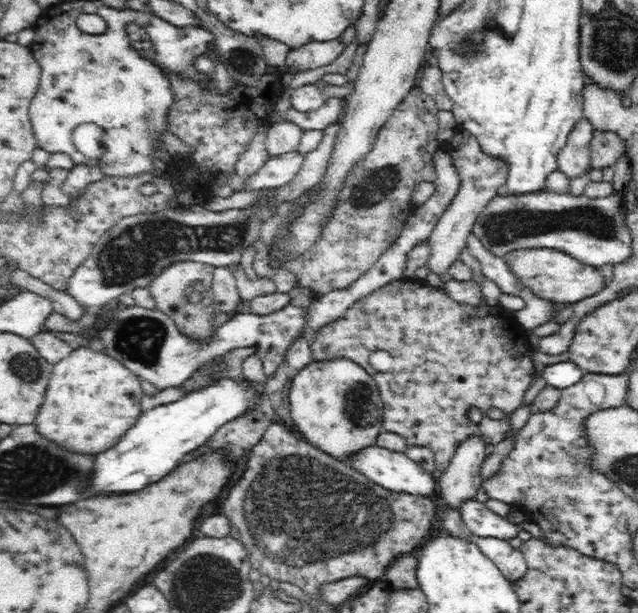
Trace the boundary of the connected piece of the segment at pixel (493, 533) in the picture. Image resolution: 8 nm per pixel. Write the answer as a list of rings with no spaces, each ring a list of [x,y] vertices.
[[[469,500],[459,507],[460,517],[474,537],[497,537],[510,541],[525,530],[534,538],[542,538],[541,528],[533,521],[511,522],[508,518],[497,515],[486,508],[484,502]]]

